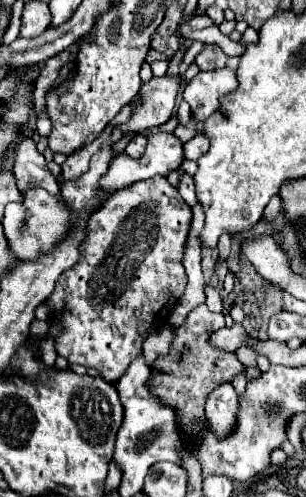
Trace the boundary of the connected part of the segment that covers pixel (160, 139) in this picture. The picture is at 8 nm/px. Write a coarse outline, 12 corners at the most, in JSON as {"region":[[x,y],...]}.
{"region":[[151,133],[141,159],[117,155],[103,187],[113,193],[183,163],[173,133]]}

